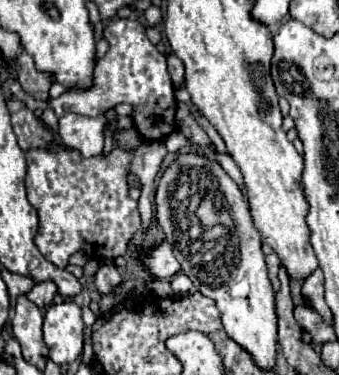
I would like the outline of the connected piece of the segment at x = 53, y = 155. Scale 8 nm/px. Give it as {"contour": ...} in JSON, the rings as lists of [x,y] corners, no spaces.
{"contour":[[[54,143],[50,149],[26,151],[28,201],[38,211],[38,233],[34,237],[34,243],[50,263],[64,269],[68,265],[70,255],[74,255],[76,251],[84,251],[88,257],[104,257],[104,259],[116,259],[128,251],[130,239],[142,225],[138,213],[138,201],[130,197],[130,185],[128,185],[132,157],[134,151],[126,151],[118,145],[108,155],[94,155],[94,157],[82,157],[80,151],[70,147],[62,149],[60,143]]]}

